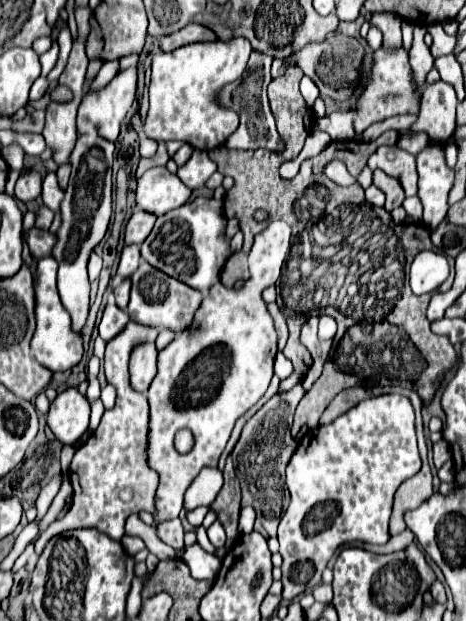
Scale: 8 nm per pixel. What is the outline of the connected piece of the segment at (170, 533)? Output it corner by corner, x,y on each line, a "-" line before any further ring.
173,519
173,521
161,523
161,525
157,527
157,533
159,533
161,541
165,541
167,545
171,545
173,549
185,547
185,543
183,543
183,525
181,525
181,519

